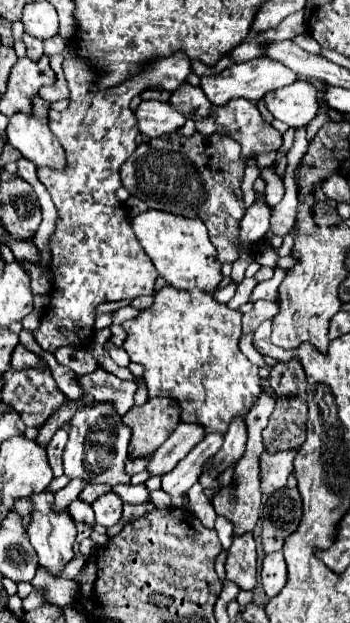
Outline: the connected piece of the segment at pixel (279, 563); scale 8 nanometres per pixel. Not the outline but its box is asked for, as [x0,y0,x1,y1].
[260,551,286,597]

